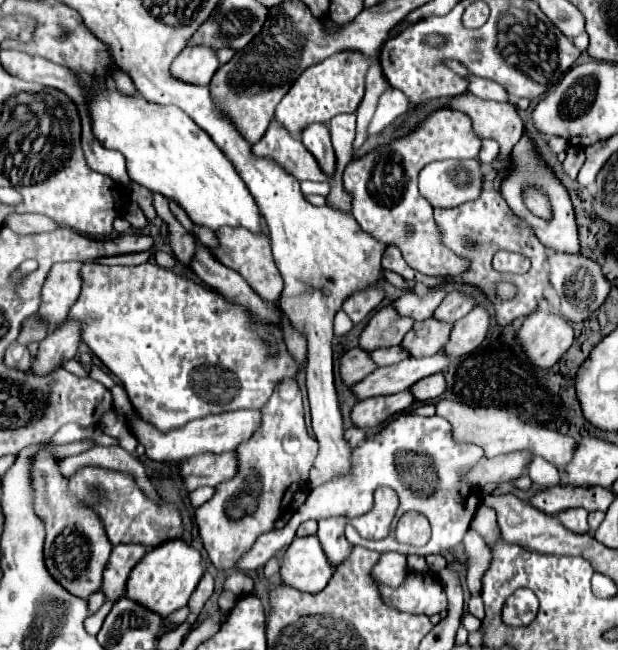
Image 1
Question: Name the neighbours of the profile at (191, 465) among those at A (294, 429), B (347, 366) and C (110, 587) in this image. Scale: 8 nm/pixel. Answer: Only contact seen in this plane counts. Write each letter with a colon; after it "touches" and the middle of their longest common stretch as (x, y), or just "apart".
A: touches (237, 470)
B: apart
C: apart

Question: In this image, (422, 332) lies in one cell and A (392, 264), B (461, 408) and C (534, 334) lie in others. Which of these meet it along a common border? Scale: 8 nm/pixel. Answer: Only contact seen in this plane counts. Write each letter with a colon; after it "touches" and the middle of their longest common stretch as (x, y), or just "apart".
A: apart
B: apart
C: apart

